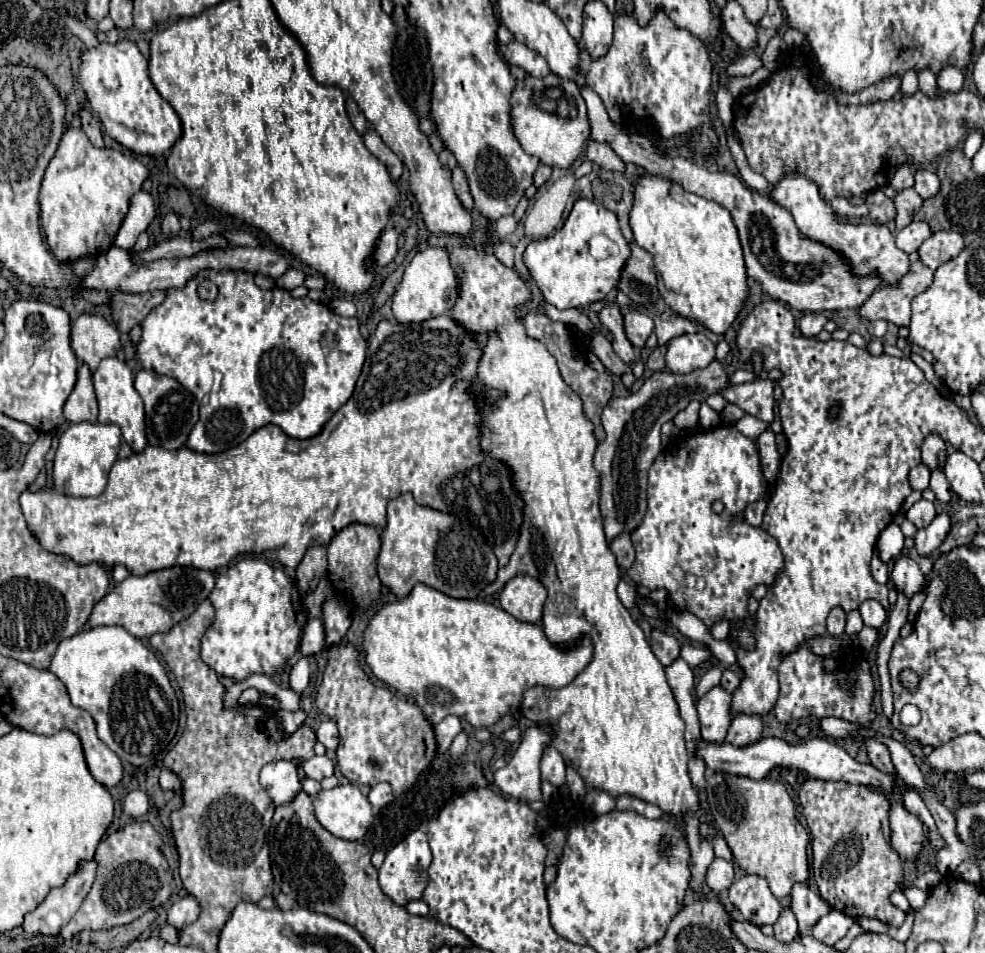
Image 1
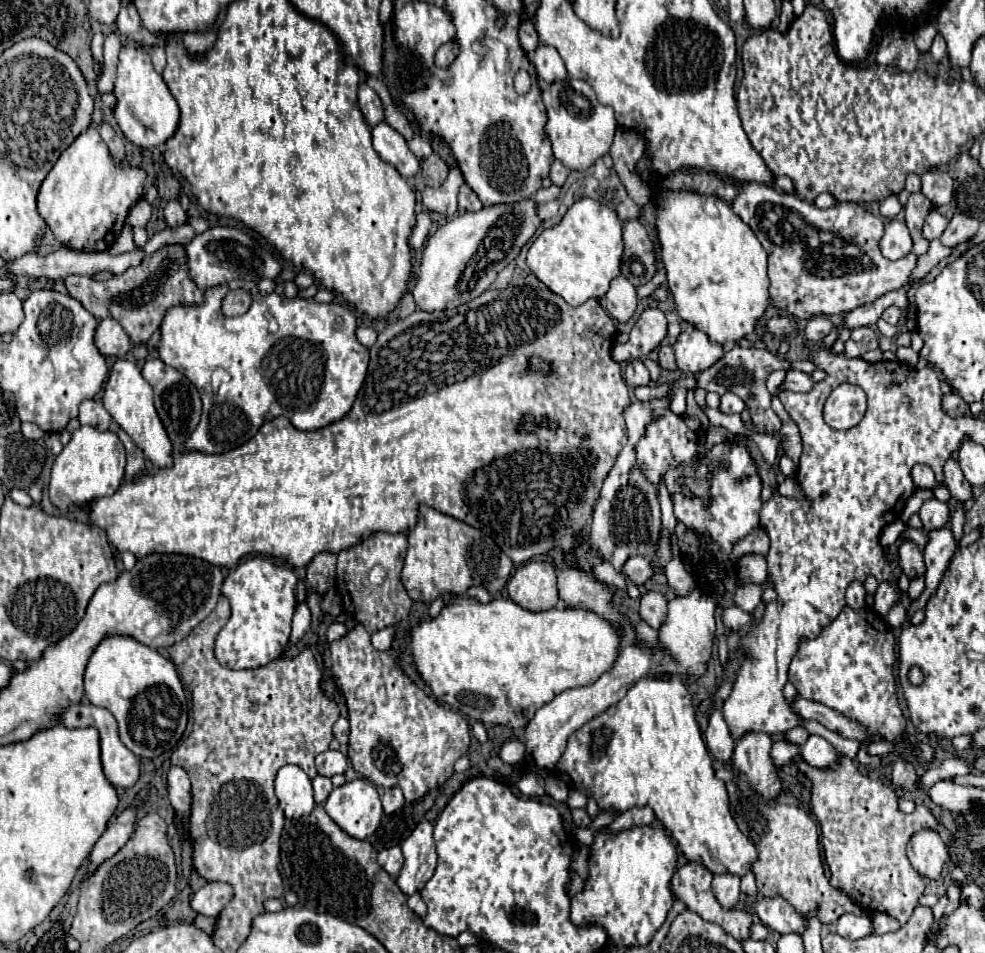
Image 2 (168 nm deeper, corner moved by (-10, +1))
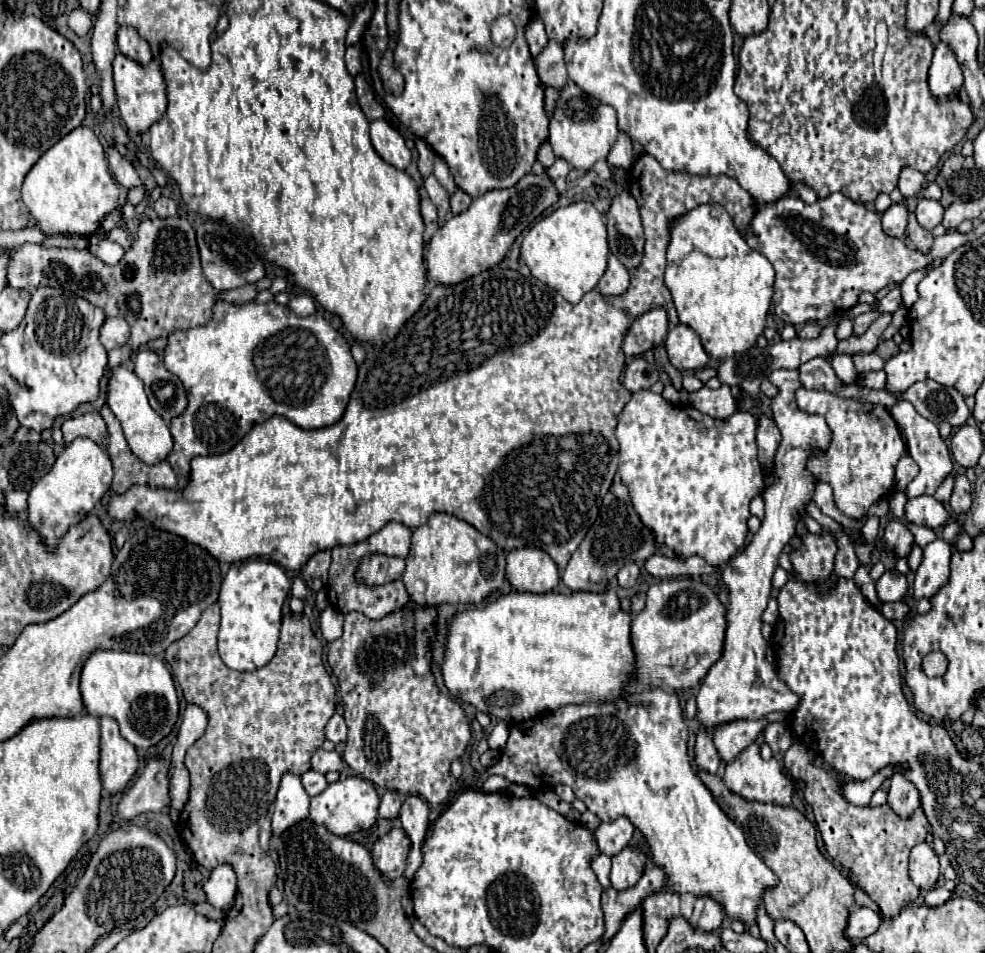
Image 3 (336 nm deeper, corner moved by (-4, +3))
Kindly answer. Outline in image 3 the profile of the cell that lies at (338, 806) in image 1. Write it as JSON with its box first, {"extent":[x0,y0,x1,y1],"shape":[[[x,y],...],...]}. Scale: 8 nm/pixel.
{"extent":[310,775,380,837],"shape":[[[354,775],[354,777],[346,777],[342,781],[328,785],[324,789],[324,793],[312,797],[310,819],[318,825],[324,825],[334,835],[346,837],[350,833],[370,829],[378,821],[378,805],[380,805],[380,797],[378,797],[374,785],[370,781]]]}

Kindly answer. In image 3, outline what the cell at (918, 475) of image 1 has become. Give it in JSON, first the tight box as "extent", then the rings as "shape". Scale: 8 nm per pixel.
{"extent":[896,455,918,491],"shape":[[[910,455],[902,457],[902,459],[898,461],[898,465],[896,465],[896,489],[904,491],[906,485],[916,477],[916,473],[918,473],[916,461],[912,461]]]}

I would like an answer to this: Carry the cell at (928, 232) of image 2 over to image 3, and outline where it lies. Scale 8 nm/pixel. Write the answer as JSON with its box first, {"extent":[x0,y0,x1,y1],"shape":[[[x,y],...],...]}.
{"extent":[916,199,944,231],"shape":[[[922,199],[916,207],[916,217],[918,217],[920,225],[928,231],[932,231],[936,225],[940,225],[942,215],[944,215],[944,207],[932,199]]]}

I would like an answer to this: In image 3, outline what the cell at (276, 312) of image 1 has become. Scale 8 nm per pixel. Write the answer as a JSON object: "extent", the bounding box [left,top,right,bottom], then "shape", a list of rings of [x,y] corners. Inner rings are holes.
{"extent":[164,299,358,479],"shape":[[[218,299],[214,303],[214,317],[210,323],[168,335],[164,363],[168,371],[180,377],[188,391],[188,409],[170,423],[174,449],[168,455],[168,463],[182,479],[188,477],[192,457],[230,451],[256,421],[266,421],[272,415],[284,415],[302,429],[334,425],[344,415],[358,371],[348,341],[324,319],[322,313],[298,317],[290,307],[282,305],[280,309],[280,305],[274,301],[240,305]],[[278,375],[282,379],[280,383],[274,383],[272,377]]]}

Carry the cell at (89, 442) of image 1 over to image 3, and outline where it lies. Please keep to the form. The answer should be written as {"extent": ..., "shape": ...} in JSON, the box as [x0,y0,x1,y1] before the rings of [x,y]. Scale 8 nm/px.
{"extent":[28,437,112,545],"shape":[[[78,437],[64,445],[52,469],[30,489],[28,497],[28,519],[32,527],[42,535],[46,545],[56,545],[60,535],[64,535],[70,525],[78,523],[94,509],[94,505],[110,489],[112,475],[112,461],[102,445],[88,437]]]}

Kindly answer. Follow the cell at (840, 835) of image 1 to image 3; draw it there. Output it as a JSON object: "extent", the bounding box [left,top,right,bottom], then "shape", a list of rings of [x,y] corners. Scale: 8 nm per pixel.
{"extent":[784,743,930,919],"shape":[[[794,743],[786,751],[784,767],[794,779],[806,783],[804,797],[812,807],[816,827],[822,835],[826,853],[832,863],[842,867],[846,877],[854,885],[858,885],[858,889],[870,895],[870,899],[882,909],[882,915],[886,919],[896,917],[902,907],[906,907],[920,895],[920,889],[908,877],[908,853],[916,843],[926,839],[930,829],[922,807],[918,807],[912,817],[900,817],[898,813],[892,813],[892,807],[888,803],[880,807],[852,805],[840,791],[846,781],[832,771],[816,765],[816,753],[800,743]]]}

